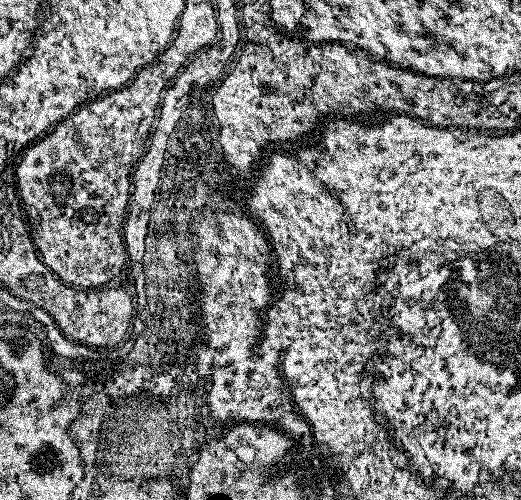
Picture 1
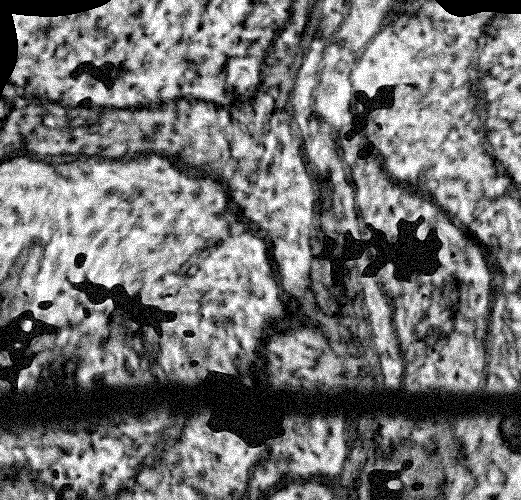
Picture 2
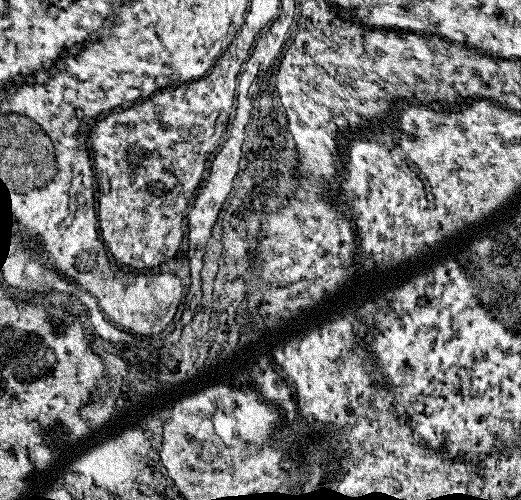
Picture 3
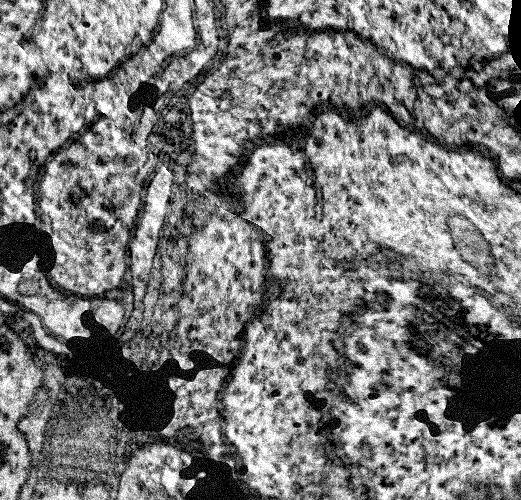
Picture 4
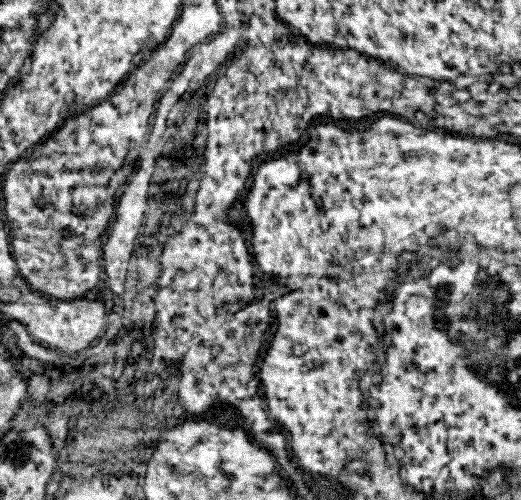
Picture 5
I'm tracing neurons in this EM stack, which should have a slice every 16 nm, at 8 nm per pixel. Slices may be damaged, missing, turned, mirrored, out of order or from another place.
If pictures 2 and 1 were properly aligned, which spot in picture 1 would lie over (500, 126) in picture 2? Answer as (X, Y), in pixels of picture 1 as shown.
(20, 27)

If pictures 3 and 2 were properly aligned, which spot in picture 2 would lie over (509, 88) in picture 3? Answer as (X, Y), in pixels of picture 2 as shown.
(120, 136)

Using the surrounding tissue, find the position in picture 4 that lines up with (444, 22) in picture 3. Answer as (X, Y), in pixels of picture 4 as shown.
(356, 19)

